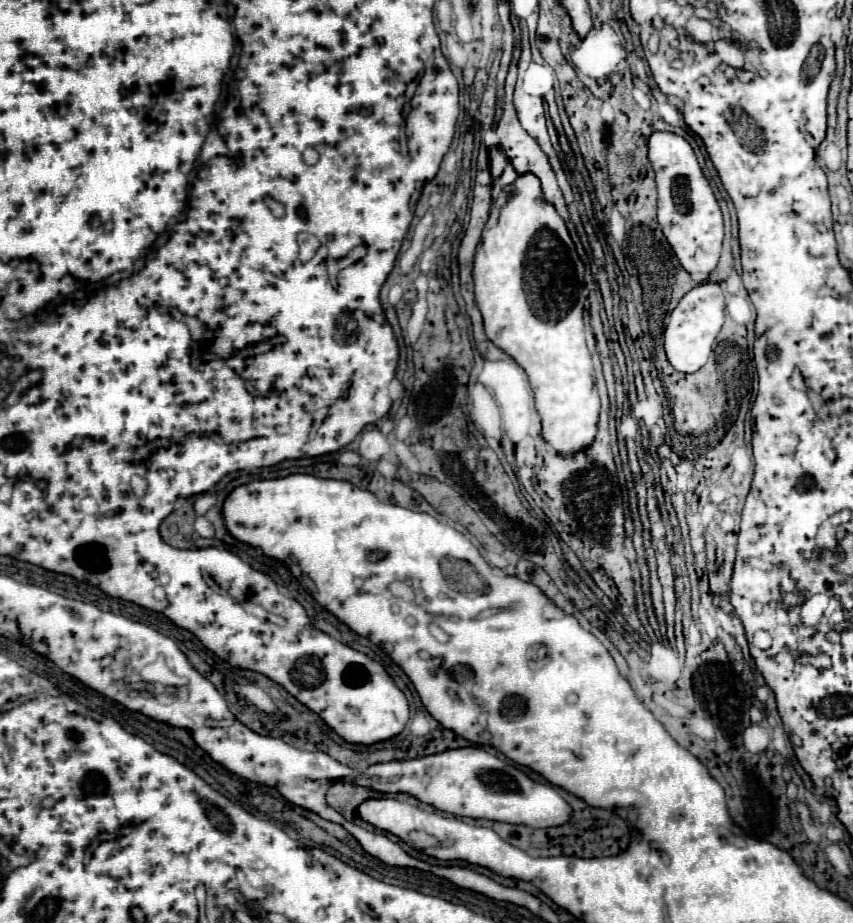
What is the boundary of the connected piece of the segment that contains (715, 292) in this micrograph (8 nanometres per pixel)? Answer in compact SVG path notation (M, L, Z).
M701 284L691 292L687 292L677 304L677 308L671 312L669 324L665 328L665 352L671 366L685 374L701 370L711 354L711 346L717 334L723 328L723 318L725 318L725 302L723 292L717 284Z

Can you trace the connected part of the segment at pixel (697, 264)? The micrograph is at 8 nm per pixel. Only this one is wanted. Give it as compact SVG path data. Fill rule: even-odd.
M653 132L649 136L649 160L655 170L659 192L657 220L667 242L688 273L709 274L711 270L715 270L721 254L723 216L715 194L701 172L693 148L683 136L677 136L673 132Z

